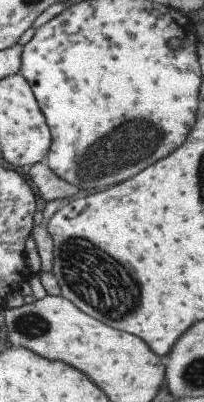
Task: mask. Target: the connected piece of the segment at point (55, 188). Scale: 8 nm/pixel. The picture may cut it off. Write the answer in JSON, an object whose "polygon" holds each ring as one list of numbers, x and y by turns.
{"polygon":[[44,161,33,164,27,168,27,176,37,188,39,194,46,201,55,200,55,198,65,198,79,191,74,185,69,185,59,179,55,173,47,168]]}

